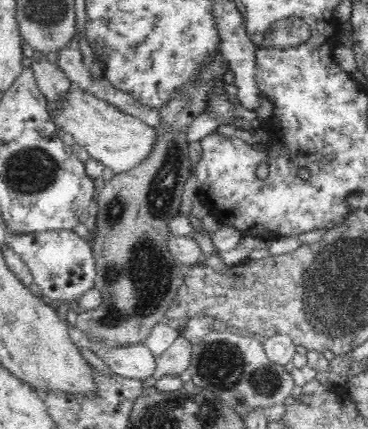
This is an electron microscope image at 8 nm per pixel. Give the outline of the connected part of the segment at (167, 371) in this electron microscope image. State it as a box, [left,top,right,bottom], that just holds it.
[144,333,193,385]

